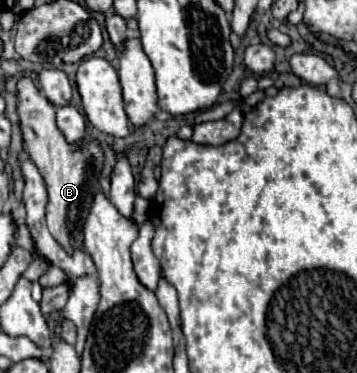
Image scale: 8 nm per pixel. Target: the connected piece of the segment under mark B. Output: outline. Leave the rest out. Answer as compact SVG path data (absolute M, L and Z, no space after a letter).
M23 76L17 84L19 90L19 106L17 114L21 120L23 140L27 144L29 158L39 168L45 184L47 184L47 228L53 238L63 246L67 254L83 248L83 226L85 216L89 214L93 192L99 184L99 172L103 166L103 152L95 140L83 138L81 144L67 144L65 136L55 124L55 108L45 100L35 82L29 76Z

